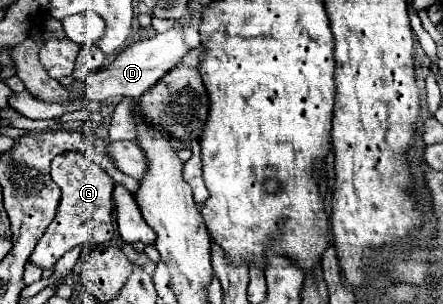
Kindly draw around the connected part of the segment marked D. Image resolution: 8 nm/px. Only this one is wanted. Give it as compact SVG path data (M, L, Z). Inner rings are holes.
M175 27L175 29L169 29L167 33L157 33L151 39L129 45L115 57L113 63L103 65L99 71L91 73L83 81L75 81L67 89L71 95L81 95L87 101L105 101L111 97L139 99L147 89L151 89L157 83L157 79L161 79L171 67L175 67L187 51L189 49L183 43L183 29Z

